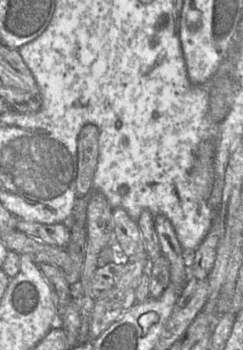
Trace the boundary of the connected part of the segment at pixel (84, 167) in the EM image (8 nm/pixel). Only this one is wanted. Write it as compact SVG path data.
M86 124L78 135L78 178L77 198L86 196L93 185L98 165L100 129L94 124Z

